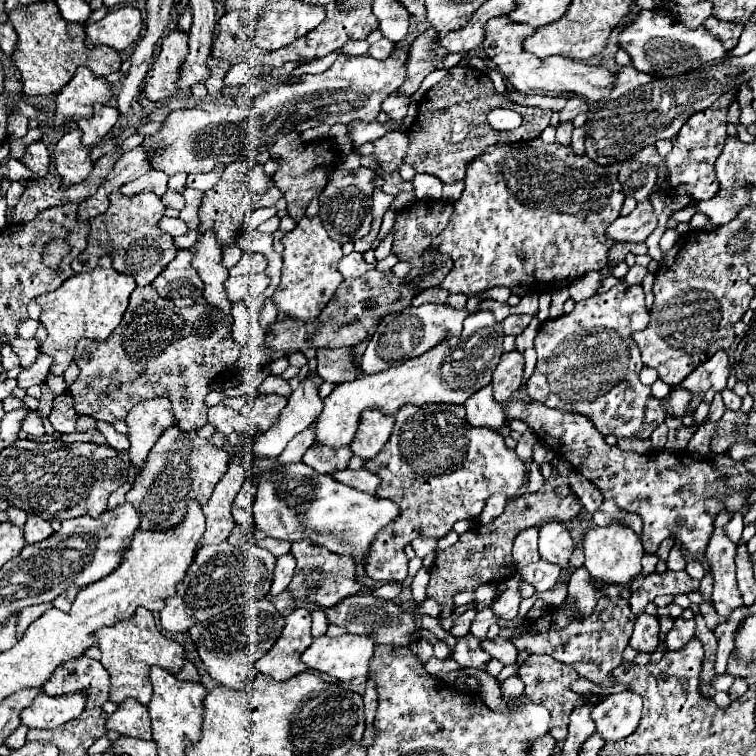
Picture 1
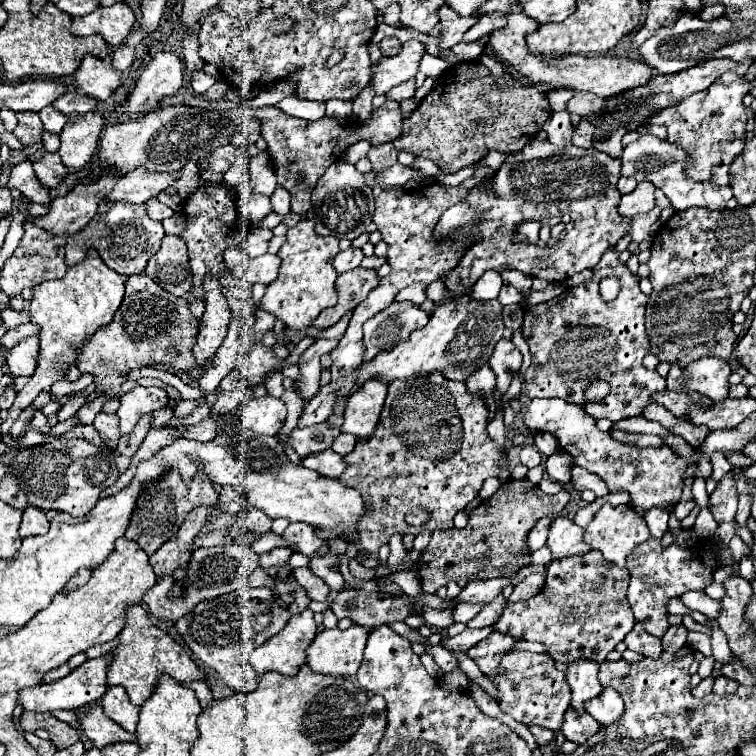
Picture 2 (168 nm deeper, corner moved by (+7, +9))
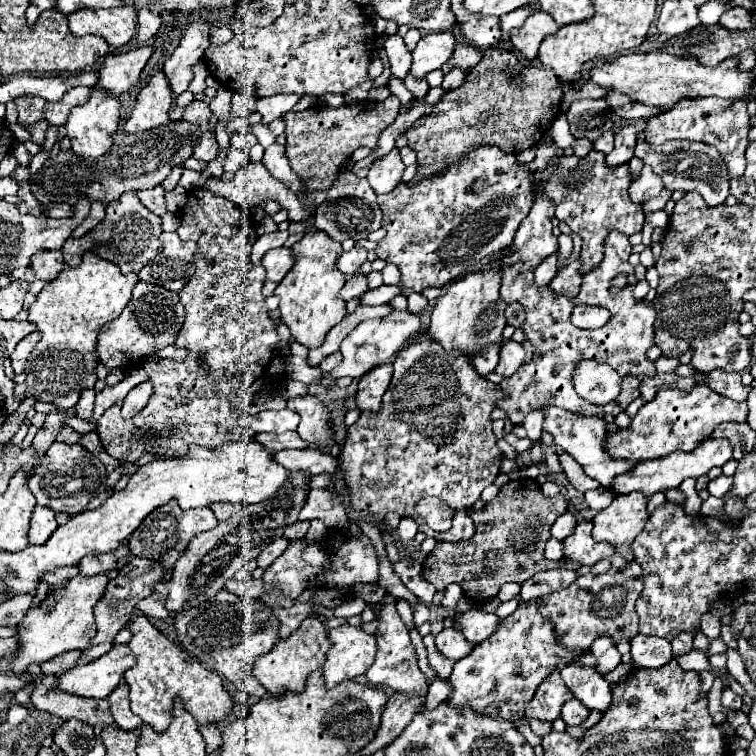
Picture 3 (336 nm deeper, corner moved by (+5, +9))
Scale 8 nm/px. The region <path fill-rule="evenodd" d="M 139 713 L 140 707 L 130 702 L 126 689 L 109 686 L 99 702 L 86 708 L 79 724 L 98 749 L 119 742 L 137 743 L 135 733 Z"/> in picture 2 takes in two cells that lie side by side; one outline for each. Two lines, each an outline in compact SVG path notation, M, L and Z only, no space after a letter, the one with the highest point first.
M109 686L99 704L108 718L114 720L124 730L136 733L140 707L130 702L126 689L122 686Z
M99 702L91 703L86 708L86 714L80 718L79 724L84 734L93 742L93 746L98 749L119 742L137 743L135 733L124 730L114 720L108 718Z

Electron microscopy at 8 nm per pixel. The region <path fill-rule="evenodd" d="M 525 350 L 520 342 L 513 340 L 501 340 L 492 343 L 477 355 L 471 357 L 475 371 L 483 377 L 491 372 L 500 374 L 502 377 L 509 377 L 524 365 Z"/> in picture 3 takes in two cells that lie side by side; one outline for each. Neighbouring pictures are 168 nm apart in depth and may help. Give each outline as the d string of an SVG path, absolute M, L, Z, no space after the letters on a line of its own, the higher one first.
M503 340L499 352L499 361L494 369L494 373L502 377L509 377L524 365L525 350L520 342L513 340Z
M503 341L498 343L492 343L489 347L486 347L483 351L478 351L477 355L471 357L472 363L474 363L475 371L479 372L479 375L483 377L488 376L491 372L494 373L494 369L499 361L499 352Z

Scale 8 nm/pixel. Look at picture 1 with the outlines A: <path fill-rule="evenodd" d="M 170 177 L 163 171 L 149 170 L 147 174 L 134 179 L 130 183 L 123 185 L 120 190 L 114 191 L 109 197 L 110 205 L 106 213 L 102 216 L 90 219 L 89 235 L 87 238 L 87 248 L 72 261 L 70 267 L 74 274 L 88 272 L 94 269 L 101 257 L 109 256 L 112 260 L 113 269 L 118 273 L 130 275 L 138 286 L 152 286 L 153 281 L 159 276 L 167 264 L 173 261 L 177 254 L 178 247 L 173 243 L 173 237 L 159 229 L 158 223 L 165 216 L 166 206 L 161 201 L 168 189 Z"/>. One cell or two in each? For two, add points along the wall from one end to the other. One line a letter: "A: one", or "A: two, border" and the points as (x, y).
A: two, border (120, 190), (127, 195), (148, 190), (160, 198)

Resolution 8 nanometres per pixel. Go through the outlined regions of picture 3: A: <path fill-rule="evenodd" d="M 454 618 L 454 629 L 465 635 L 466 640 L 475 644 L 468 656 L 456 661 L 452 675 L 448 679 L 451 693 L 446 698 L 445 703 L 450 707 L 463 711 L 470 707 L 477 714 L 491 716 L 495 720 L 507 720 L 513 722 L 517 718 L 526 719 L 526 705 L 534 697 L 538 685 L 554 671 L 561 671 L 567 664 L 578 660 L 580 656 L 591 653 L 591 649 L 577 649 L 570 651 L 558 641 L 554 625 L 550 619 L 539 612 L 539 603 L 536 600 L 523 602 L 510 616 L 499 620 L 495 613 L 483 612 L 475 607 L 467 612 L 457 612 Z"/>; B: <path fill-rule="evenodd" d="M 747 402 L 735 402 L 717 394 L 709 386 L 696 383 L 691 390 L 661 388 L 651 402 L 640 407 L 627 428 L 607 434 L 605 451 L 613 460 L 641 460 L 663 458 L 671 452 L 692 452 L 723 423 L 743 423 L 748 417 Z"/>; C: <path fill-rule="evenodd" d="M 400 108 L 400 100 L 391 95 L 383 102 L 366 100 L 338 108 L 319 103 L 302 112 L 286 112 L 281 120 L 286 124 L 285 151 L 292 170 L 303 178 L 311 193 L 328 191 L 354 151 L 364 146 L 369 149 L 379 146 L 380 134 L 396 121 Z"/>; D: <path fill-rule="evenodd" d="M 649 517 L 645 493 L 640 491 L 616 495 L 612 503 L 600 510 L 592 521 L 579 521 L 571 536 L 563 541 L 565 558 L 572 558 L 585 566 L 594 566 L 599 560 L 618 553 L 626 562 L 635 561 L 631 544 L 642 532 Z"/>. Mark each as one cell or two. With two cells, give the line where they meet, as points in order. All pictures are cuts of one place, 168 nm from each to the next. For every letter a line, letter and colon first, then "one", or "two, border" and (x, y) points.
A: two, border (499, 620), (495, 628), (480, 643), (475, 645)
B: one
C: one
D: two, border (592, 521), (591, 535), (597, 541), (609, 543), (615, 552)

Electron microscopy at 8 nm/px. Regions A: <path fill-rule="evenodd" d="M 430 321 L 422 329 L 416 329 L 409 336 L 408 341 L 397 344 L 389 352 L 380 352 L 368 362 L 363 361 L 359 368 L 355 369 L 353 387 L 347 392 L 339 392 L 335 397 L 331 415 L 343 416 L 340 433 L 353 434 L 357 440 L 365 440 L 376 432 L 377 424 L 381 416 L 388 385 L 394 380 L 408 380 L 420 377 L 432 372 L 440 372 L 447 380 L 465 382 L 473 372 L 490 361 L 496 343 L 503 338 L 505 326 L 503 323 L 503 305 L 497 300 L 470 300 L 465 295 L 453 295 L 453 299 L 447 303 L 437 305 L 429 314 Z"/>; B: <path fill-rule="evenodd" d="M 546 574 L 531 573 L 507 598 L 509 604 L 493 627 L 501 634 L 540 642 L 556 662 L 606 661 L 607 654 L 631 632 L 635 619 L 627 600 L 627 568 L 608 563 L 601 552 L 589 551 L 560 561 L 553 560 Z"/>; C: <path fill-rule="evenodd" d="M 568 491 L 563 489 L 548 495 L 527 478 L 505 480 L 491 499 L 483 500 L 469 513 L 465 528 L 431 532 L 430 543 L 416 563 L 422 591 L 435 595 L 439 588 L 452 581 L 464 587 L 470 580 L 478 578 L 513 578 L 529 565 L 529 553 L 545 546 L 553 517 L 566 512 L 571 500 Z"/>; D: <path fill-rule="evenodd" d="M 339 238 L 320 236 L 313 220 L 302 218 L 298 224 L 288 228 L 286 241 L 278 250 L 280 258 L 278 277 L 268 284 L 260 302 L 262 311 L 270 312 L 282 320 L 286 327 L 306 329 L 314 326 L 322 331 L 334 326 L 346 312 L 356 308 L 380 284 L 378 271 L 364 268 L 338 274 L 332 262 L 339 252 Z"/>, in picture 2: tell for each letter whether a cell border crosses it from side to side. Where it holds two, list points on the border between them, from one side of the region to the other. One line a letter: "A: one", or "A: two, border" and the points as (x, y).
A: two, border (387, 385), (380, 379), (366, 381), (346, 400), (343, 415)
B: two, border (545, 574), (544, 585), (539, 592), (528, 599), (509, 603)
C: two, border (552, 517), (541, 517), (527, 532), (524, 546), (529, 552)
D: two, border (339, 274), (334, 281), (337, 293), (336, 302), (326, 307), (311, 324)

